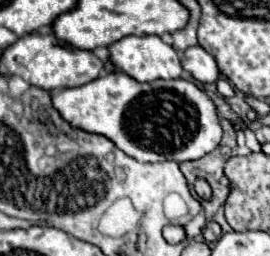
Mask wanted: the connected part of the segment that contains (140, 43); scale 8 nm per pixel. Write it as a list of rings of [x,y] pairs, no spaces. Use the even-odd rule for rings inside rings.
[[[158,35],[124,37],[110,45],[110,61],[118,71],[144,81],[154,79],[178,79],[182,75],[182,63],[176,49],[164,43]]]

